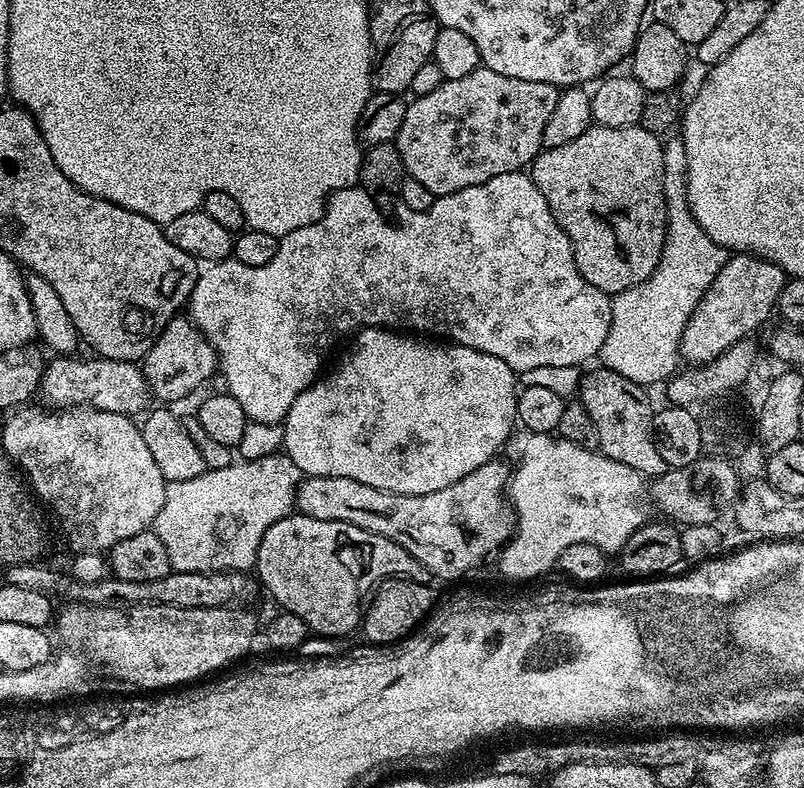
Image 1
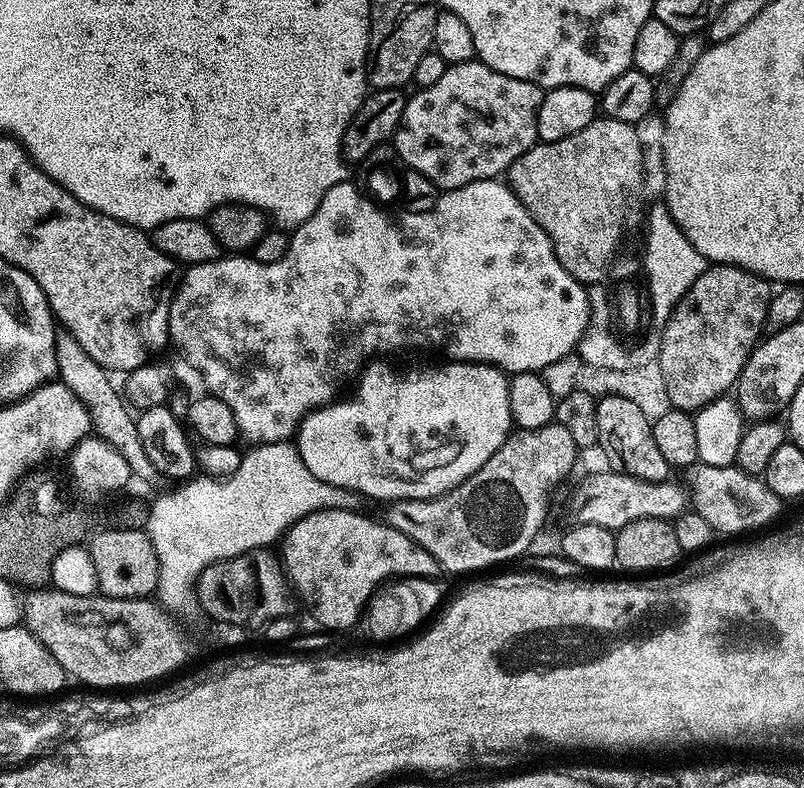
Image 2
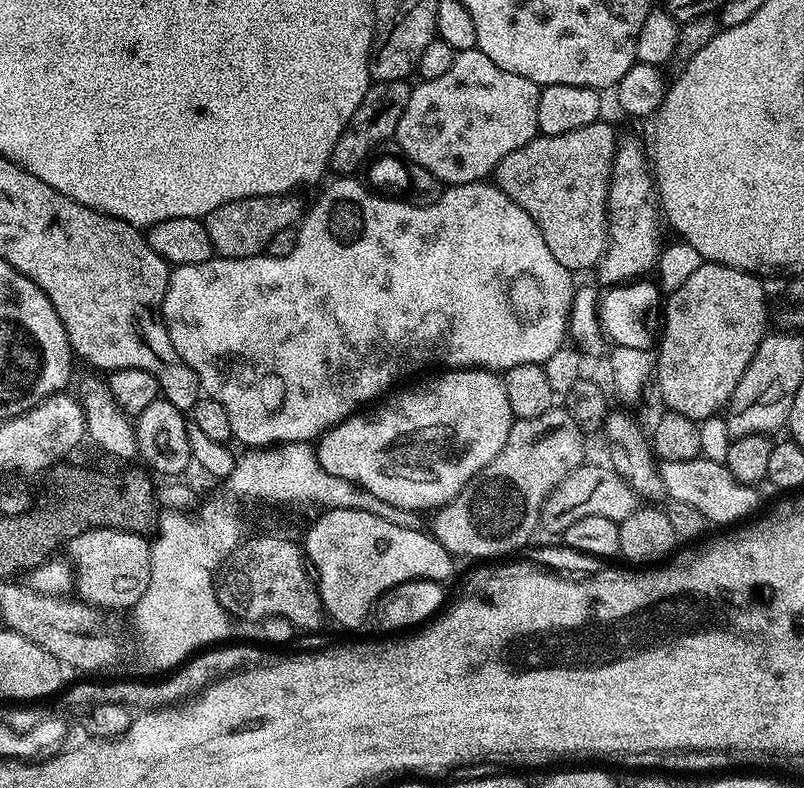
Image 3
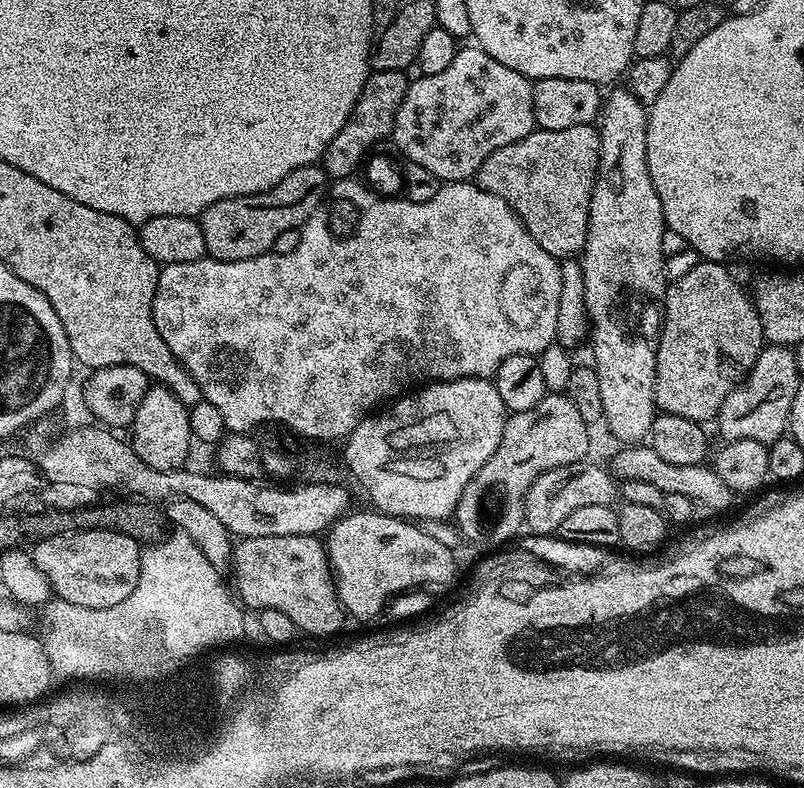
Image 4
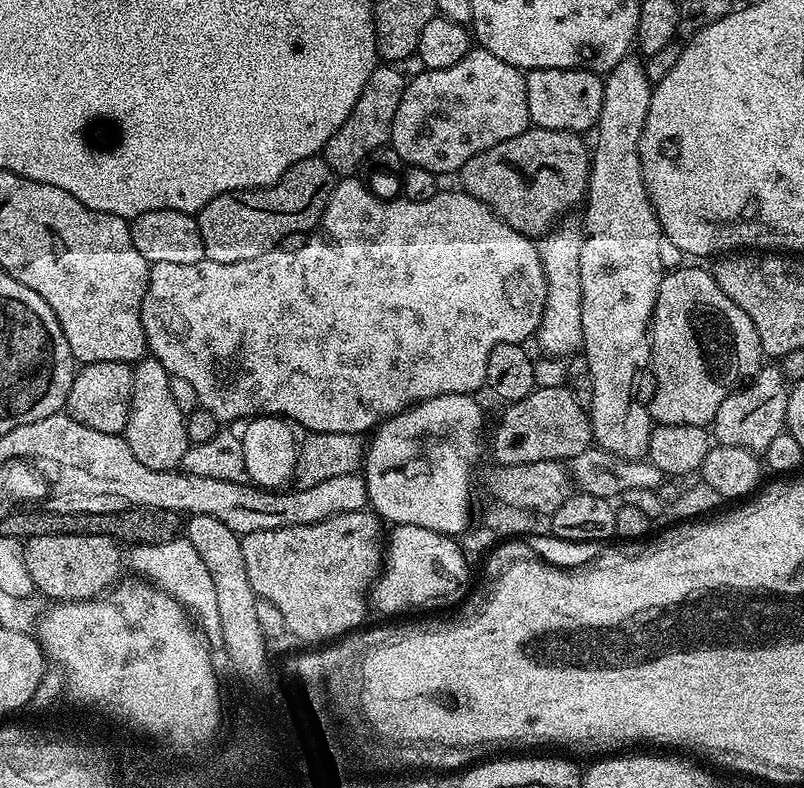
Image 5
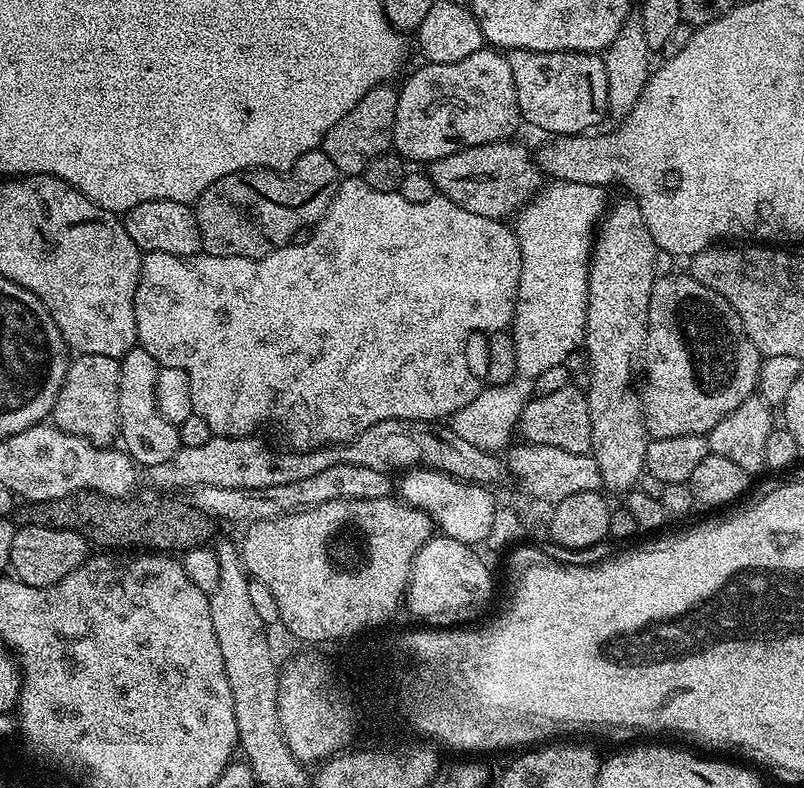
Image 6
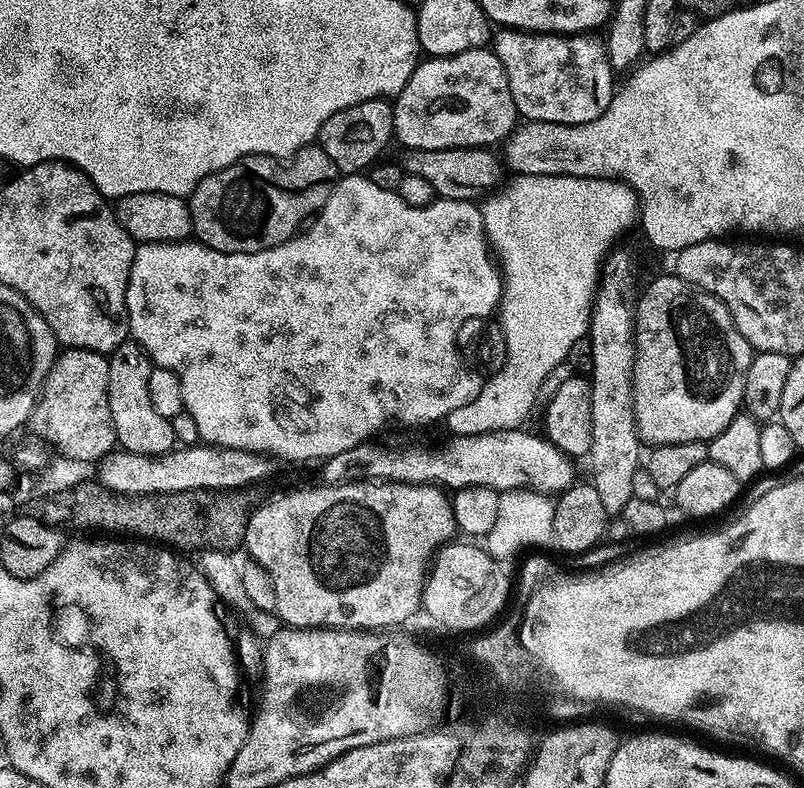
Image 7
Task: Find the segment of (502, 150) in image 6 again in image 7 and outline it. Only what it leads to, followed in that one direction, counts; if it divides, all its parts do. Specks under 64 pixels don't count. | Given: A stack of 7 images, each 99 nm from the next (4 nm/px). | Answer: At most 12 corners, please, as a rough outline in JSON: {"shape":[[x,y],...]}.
{"shape":[[410,148],[407,175],[476,202],[501,183],[488,148]]}

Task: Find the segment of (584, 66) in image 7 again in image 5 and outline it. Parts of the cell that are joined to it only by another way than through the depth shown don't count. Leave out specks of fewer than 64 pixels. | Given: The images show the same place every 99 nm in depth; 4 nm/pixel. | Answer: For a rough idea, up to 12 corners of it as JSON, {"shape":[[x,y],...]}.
{"shape":[[587,68],[524,77],[532,124],[595,129],[604,81]]}

